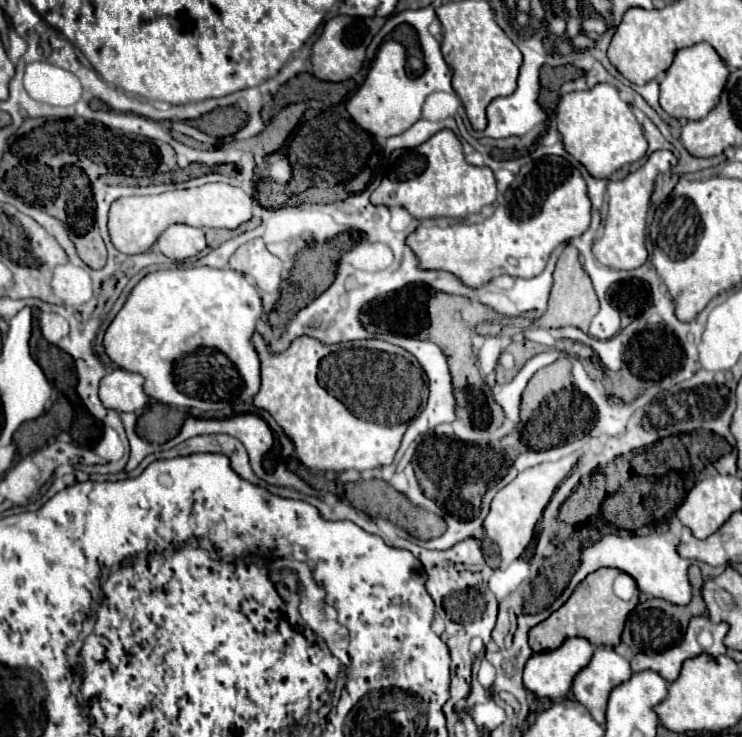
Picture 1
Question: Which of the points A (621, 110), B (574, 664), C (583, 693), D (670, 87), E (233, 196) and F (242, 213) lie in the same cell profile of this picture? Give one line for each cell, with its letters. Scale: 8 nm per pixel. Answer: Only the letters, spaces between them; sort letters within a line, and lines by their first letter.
A
B
C
D
E F

